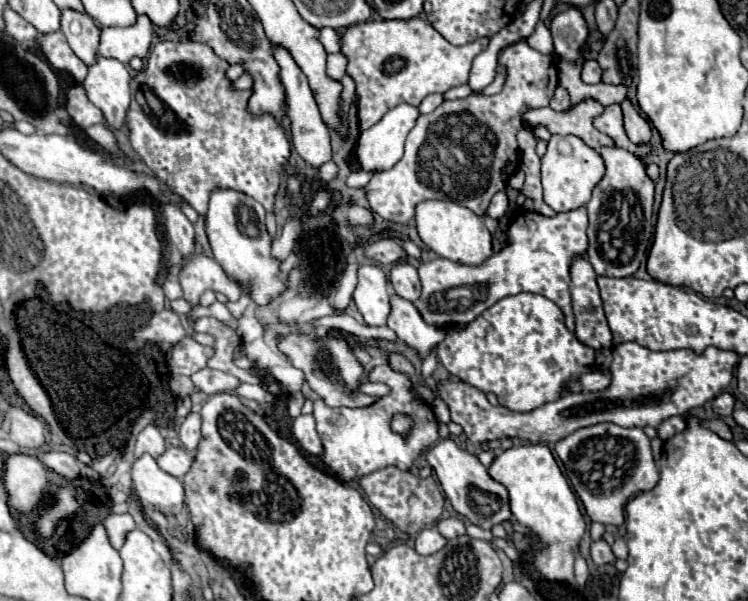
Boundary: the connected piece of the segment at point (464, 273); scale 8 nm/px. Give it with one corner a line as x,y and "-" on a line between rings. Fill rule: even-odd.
578,207
554,217
536,211
518,209
516,219
508,229
508,243
480,265
462,265
450,259
432,259
418,267
422,281
422,297
414,303
422,317
436,327
466,325
496,301
518,295
522,291
540,293
554,301
566,315
566,327
576,327
570,299
570,267
574,257
588,259
588,215
586,207

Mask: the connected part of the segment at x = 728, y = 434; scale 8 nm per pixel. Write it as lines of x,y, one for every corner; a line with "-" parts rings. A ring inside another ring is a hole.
712,419
712,421
702,421
702,425
706,425
708,429
712,429
716,435
720,435
722,439
732,439
732,431
730,427
722,421
722,419

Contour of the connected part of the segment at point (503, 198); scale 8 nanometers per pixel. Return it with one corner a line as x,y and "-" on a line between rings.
498,191
498,193
492,197
492,203
490,203
490,207
488,207
488,217
500,219
506,211
508,211
508,195
506,195
506,191

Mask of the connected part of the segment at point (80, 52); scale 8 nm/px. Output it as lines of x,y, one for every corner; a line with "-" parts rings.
64,9
62,11
62,33
66,35
72,51
86,65
92,65
96,49
98,49
98,39
100,39
100,29
96,27
96,21
84,11

